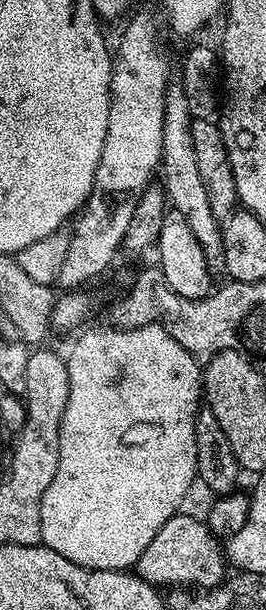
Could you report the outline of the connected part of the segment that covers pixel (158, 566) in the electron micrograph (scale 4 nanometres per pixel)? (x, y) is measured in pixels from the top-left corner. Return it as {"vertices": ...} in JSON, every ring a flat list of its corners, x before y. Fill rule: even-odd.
{"vertices":[[187,513,171,517,152,537,148,549,140,553,136,564,136,573,145,583,153,583,155,588,182,587,191,583,198,589,213,589,223,582,228,575,228,560,223,544,214,536,201,518,193,519]]}

